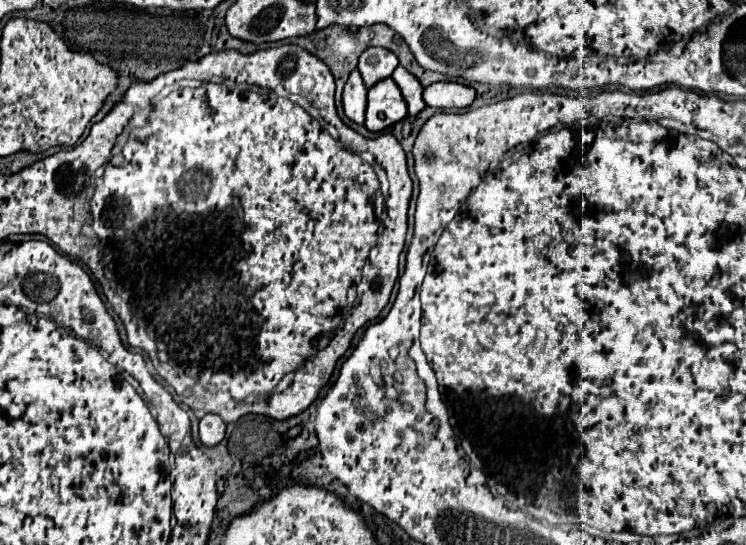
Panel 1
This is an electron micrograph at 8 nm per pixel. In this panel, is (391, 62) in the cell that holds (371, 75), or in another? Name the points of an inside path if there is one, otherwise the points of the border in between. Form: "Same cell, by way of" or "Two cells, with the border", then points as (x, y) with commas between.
Same cell, by way of (383, 71)

